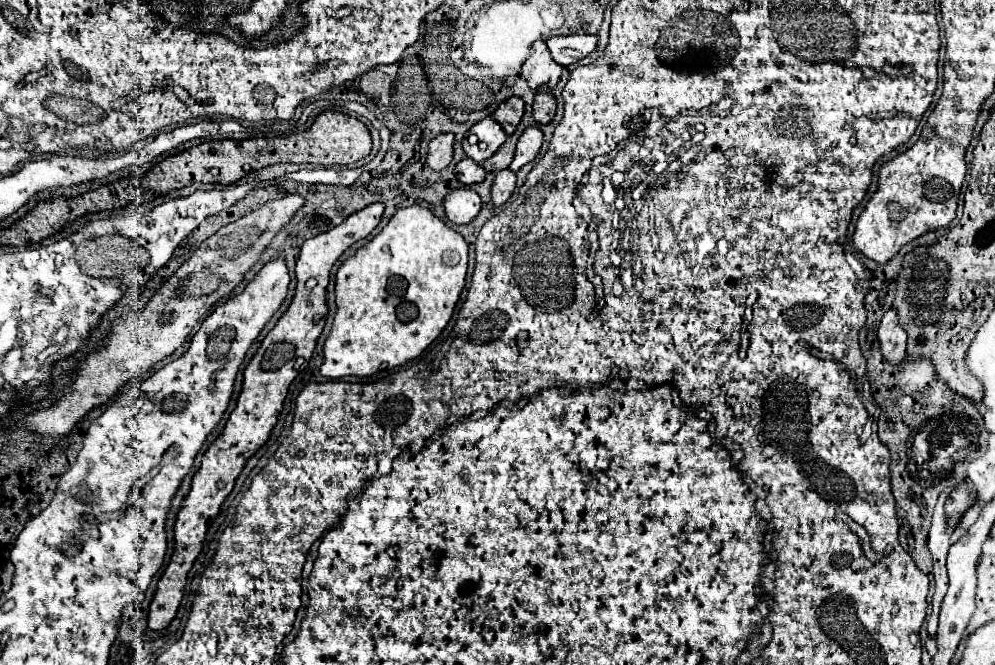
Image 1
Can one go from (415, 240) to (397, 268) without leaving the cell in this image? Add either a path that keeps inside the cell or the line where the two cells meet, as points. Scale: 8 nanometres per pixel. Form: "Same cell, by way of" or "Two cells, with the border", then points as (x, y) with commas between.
Same cell, by way of (399, 251)

